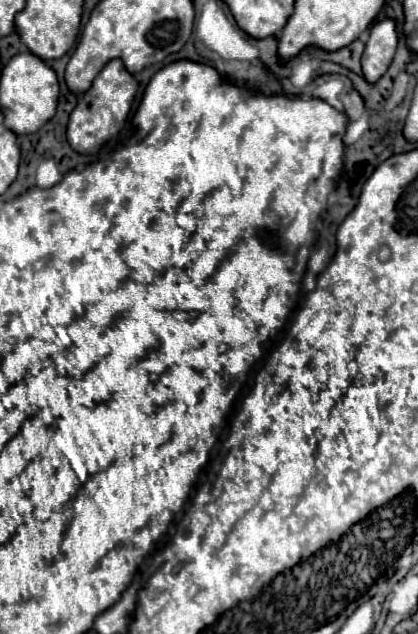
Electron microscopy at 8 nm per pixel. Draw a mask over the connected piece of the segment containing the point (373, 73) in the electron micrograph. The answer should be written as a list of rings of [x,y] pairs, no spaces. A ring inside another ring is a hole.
[[[385,17],[371,27],[371,35],[363,53],[363,75],[367,81],[377,81],[391,65],[399,45],[397,21]]]

